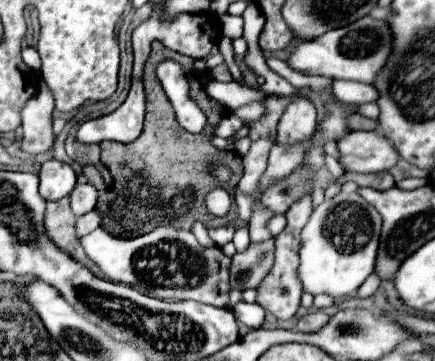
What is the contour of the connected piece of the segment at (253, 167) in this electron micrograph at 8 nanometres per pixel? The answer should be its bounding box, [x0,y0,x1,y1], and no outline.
[238,138,274,194]

